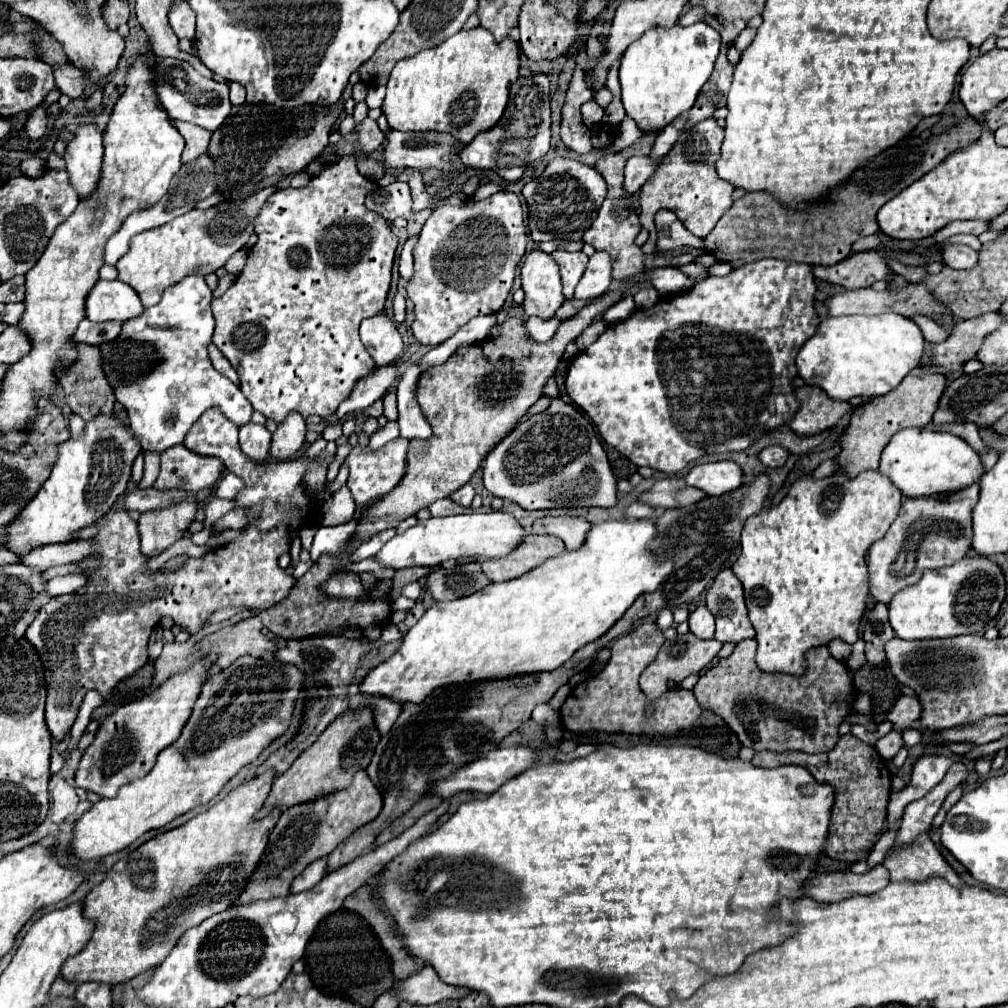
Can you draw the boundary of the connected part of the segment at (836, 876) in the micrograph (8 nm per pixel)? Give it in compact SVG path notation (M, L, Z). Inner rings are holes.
M883 864L875 866L873 870L865 874L853 874L853 872L829 872L813 878L805 892L817 902L839 902L857 894L875 894L889 884L889 872Z

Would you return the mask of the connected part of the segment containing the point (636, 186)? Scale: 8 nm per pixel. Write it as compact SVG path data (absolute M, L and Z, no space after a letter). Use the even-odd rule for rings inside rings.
M631 156L625 164L625 192L635 194L641 190L641 186L649 180L649 176L655 172L659 160L651 160L649 156Z

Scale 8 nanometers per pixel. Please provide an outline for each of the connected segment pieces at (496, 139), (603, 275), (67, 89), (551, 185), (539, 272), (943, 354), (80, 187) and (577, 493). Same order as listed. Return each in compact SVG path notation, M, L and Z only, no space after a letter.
M533 74L519 78L511 86L509 104L503 118L487 132L475 136L475 140L461 152L461 162L469 168L495 170L501 178L515 182L525 168L547 154L551 140L551 110L549 110L549 78L545 74Z
M595 252L589 258L587 270L581 276L577 288L575 288L575 298L599 298L605 294L605 290L611 284L611 258L605 252Z
M65 64L65 66L53 68L53 74L55 74L55 82L61 94L67 94L69 98L79 98L83 94L85 78L81 78L83 74L77 68Z
M555 158L543 170L543 174L525 184L523 196L529 206L529 230L535 242L543 240L581 240L585 230L597 218L597 210L605 200L607 184L603 176L583 164L571 162L569 158Z
M539 250L527 254L521 266L521 280L525 290L525 316L539 316L543 320L549 320L565 302L565 296L561 292L559 266L549 254Z
M987 312L979 318L957 322L945 342L933 344L929 356L931 364L941 366L947 372L961 370L965 362L977 358L983 338L993 334L993 330L997 330L1003 320L1007 318L1003 318L1001 312Z
M93 124L79 126L75 138L67 144L63 158L75 192L79 198L87 198L97 188L101 176L103 132Z
M561 398L549 408L519 424L505 440L489 450L483 462L485 488L523 510L551 508L613 508L617 504L617 480L609 472L609 460L599 444L593 424L583 412Z

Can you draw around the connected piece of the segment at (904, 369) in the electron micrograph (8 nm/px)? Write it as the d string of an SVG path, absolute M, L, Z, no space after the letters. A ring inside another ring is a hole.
M881 314L881 316L839 316L827 318L819 326L819 332L809 338L797 356L799 376L807 384L815 384L823 388L833 400L851 400L853 396L871 398L883 396L895 390L901 380L917 366L921 366L921 358L925 354L925 338L921 328L901 314Z

